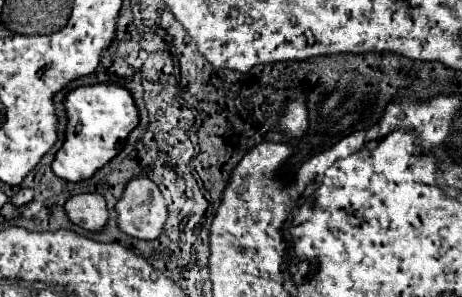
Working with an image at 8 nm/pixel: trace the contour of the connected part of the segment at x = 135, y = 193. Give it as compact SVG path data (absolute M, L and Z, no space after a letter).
M133 178L115 206L119 228L141 240L155 240L163 232L167 220L167 204L155 182L149 178Z

